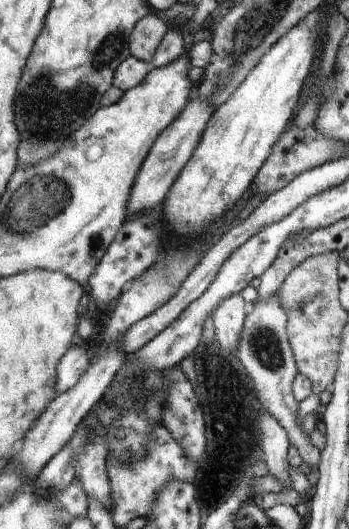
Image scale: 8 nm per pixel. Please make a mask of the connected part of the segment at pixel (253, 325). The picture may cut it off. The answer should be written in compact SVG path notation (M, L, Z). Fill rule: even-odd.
M278 292L262 301L258 300L246 314L235 355L244 365L250 379L254 381L262 405L286 430L290 445L298 450L303 462L311 467L312 476L315 477L321 463L322 453L311 442L309 435L304 433L302 427L298 427L297 424L299 402L296 401L294 394L294 381L299 373L295 354L288 339L288 319L288 313L283 308Z

